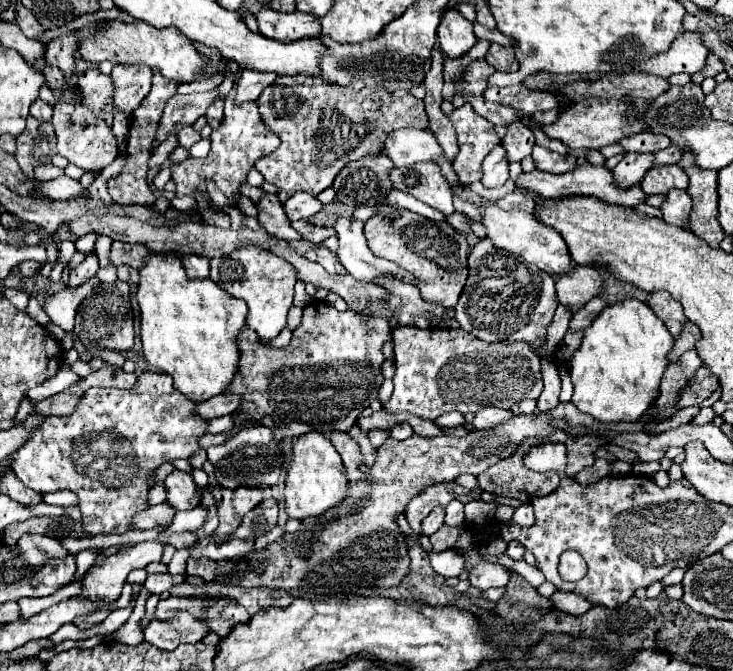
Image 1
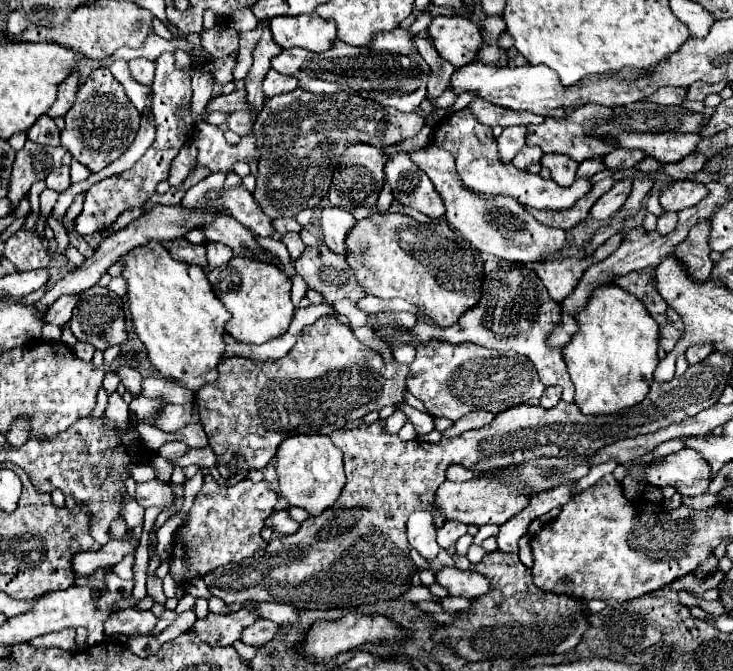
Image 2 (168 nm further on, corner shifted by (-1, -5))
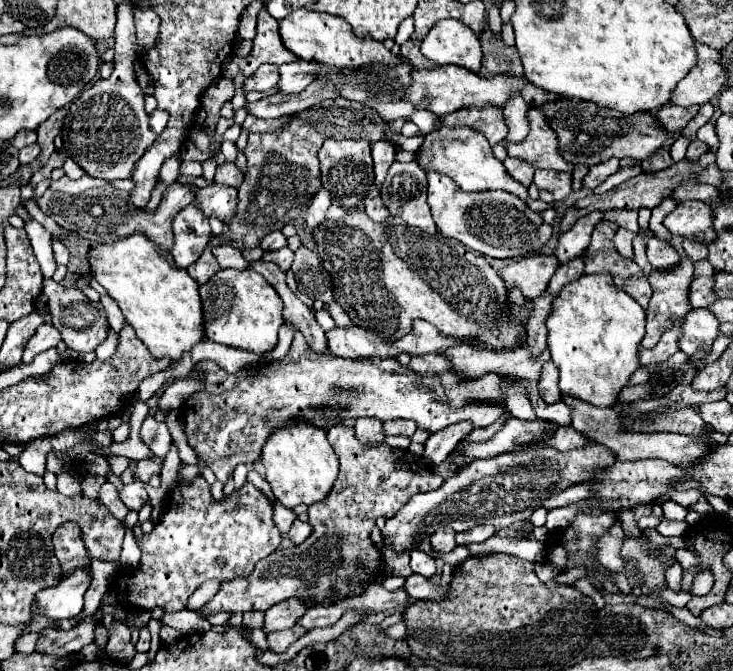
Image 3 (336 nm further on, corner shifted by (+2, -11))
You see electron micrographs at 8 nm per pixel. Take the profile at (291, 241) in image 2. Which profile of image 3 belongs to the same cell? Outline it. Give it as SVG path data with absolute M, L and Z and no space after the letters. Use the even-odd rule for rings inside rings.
M284 247L284 249L280 249L280 251L264 253L264 257L262 257L262 259L264 259L264 261L268 261L268 263L276 263L282 271L288 271L288 269L290 269L290 265L292 265L294 253L292 253L288 247Z

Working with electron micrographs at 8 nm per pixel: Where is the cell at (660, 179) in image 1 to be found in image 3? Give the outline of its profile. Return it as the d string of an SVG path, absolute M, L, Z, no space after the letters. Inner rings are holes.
M702 201L678 203L676 209L670 215L666 215L664 225L670 233L684 237L684 239L694 239L694 241L700 241L706 245L716 241L710 205L706 205Z

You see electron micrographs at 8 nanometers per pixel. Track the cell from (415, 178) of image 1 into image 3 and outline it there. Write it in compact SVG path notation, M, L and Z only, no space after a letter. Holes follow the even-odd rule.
M394 161L380 187L380 199L390 215L398 215L406 225L436 233L436 225L426 203L426 171L412 163Z

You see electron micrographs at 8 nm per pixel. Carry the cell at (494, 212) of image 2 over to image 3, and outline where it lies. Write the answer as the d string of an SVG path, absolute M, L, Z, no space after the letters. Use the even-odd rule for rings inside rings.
M428 171L428 183L428 205L438 231L462 241L482 255L496 259L528 255L540 249L552 235L552 227L546 225L542 215L532 211L522 199L508 191L464 193L456 187L456 183L452 183L452 179L436 175L434 171Z

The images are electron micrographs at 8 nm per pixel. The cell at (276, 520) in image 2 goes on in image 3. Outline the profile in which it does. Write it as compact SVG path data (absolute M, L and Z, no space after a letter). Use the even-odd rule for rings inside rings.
M294 521L292 523L292 527L290 527L290 539L296 543L296 545L300 545L302 541L306 541L308 537L310 537L310 533L312 533L312 527L310 527L310 523L302 523L302 521Z

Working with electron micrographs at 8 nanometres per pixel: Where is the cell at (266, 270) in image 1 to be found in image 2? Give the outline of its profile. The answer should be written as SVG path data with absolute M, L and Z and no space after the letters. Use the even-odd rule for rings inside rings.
M231 257L229 263L213 269L207 273L207 277L215 295L233 315L225 325L229 335L245 343L261 345L287 333L295 307L291 301L291 279L281 269L267 265L265 261Z

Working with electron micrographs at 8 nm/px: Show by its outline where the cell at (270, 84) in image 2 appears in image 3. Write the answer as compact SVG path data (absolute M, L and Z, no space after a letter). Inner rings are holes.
M294 61L294 63L284 63L280 71L280 91L282 93L300 93L304 91L316 77L318 77L318 67L310 61Z

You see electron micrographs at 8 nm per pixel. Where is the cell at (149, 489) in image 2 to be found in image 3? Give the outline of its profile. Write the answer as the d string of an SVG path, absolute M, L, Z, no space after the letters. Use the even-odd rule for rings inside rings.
M134 481L134 483L130 483L130 485L124 485L122 491L118 493L118 497L120 497L120 501L122 501L128 509L140 511L140 507L144 505L148 493L146 493L146 489L144 489L144 483Z

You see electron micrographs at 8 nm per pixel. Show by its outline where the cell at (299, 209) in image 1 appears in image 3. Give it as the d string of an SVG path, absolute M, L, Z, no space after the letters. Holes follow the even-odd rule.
M272 231L260 241L262 251L278 251L282 247L286 247L286 237L280 231Z

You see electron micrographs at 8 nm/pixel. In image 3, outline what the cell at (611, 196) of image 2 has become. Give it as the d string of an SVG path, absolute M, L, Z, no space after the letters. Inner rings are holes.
M592 211L584 217L580 217L574 223L574 227L560 237L560 241L554 249L554 257L556 257L558 265L564 265L566 261L576 259L586 251L586 247L590 243L590 233L594 231L598 221L602 221L602 211Z

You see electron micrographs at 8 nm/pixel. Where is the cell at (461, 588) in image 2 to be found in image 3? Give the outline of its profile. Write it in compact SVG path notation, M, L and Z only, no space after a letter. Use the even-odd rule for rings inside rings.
M416 573L406 577L404 589L406 589L408 597L414 599L414 601L420 601L420 599L444 599L444 595L448 595L448 587L440 587L432 579L424 579L422 575L416 575Z

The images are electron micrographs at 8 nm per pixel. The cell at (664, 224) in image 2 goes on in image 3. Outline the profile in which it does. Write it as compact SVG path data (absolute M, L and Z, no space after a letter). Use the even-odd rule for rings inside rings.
M658 237L648 239L646 255L648 255L652 269L656 269L656 271L668 271L680 263L680 255L676 253L676 249L672 249L666 241L662 241Z

